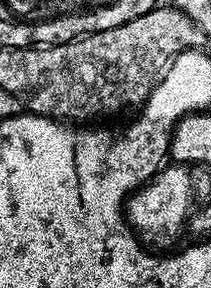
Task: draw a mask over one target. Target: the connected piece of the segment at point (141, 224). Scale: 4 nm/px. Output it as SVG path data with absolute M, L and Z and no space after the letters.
M177 163L169 165L161 168L143 187L137 188L128 197L124 207L125 218L137 238L145 246L156 249L169 248L166 246L173 243L180 233L180 227L183 223L185 226L193 210L194 183L191 170Z

